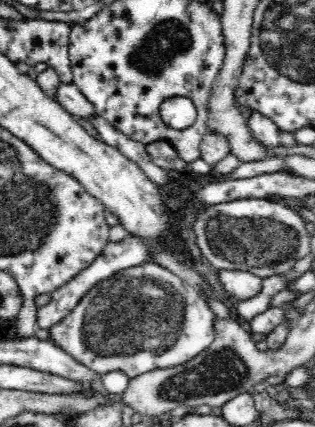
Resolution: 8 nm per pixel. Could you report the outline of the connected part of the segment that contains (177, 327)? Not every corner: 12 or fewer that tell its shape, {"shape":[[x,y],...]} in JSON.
{"shape":[[150,261],[96,283],[50,341],[100,375],[176,367],[215,339]]}

